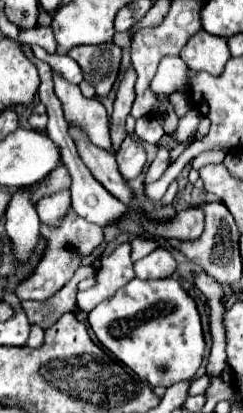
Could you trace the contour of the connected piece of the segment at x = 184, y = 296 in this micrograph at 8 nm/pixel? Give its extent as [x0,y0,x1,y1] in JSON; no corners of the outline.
[87,277,205,387]

